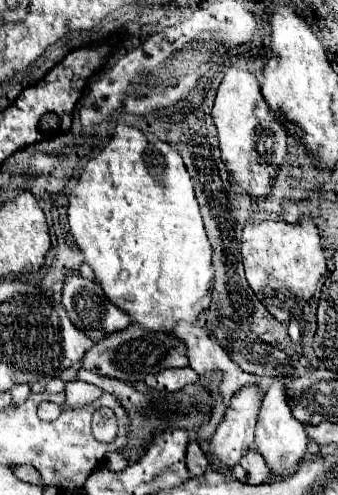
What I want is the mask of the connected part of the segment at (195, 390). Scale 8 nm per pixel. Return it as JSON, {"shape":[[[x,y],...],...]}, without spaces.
{"shape":[[[83,369],[79,371],[79,379],[85,381],[85,383],[93,383],[93,385],[101,387],[105,393],[113,393],[119,399],[121,407],[127,411],[127,415],[129,415],[129,435],[127,435],[129,443],[119,455],[125,457],[129,463],[139,461],[139,457],[145,453],[145,449],[153,443],[155,435],[163,433],[165,425],[175,427],[175,429],[193,431],[193,429],[197,429],[203,423],[209,421],[209,415],[211,415],[211,409],[213,409],[211,393],[201,383],[189,383],[189,385],[183,387],[183,391],[173,391],[173,393],[167,393],[167,395],[153,397],[149,393],[139,393],[137,389],[133,389],[131,385],[127,385],[123,381],[115,381],[115,379],[109,379],[109,377],[99,377],[99,375],[87,373]]]}

